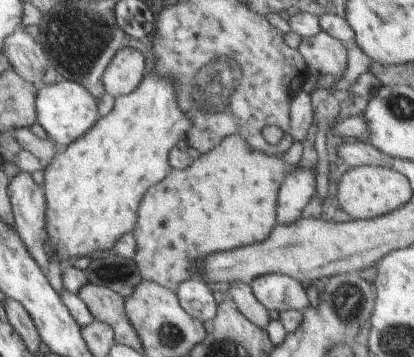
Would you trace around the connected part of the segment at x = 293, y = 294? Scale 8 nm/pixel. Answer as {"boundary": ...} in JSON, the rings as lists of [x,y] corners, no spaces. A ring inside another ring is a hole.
{"boundary":[[[264,274],[250,284],[253,296],[267,310],[285,312],[287,310],[303,311],[310,306],[306,289],[300,282],[284,274]]]}

